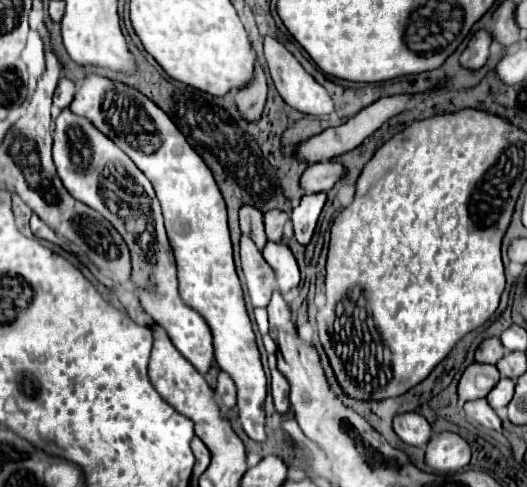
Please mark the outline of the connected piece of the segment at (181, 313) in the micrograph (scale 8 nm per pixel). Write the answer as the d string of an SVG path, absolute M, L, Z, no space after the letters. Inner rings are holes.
M68 108L56 118L52 154L58 176L66 190L76 200L100 212L114 228L120 230L122 238L126 240L132 252L132 282L144 310L168 332L178 352L190 360L200 374L206 374L214 360L212 334L204 318L192 308L186 308L180 300L174 254L166 238L160 204L150 180L88 118L82 118Z

